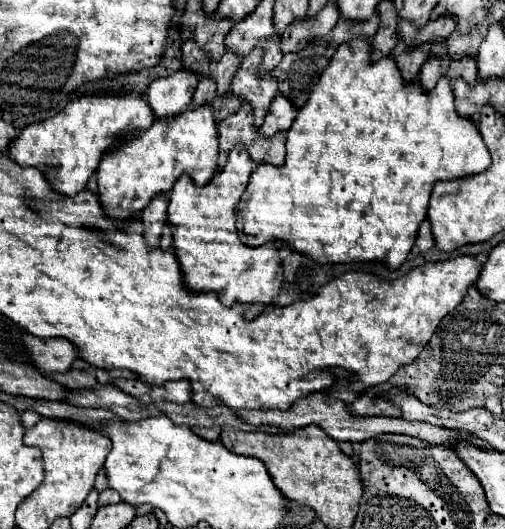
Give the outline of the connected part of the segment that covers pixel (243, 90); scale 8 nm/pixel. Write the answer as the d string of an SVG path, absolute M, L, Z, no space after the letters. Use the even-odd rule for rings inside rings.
M254 48L238 68L230 92L240 96L242 100L250 102L254 108L254 124L260 128L264 122L264 116L268 112L268 106L272 98L276 96L276 78L270 74L260 76L260 66L264 58L264 48Z

